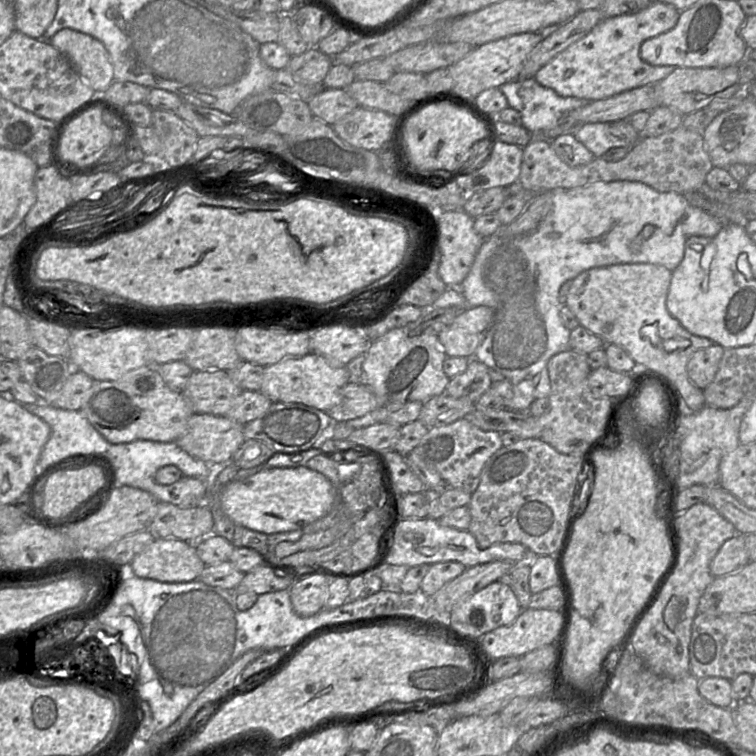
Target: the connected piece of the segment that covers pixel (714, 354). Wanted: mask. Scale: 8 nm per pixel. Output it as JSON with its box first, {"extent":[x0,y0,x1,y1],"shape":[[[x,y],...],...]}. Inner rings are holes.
{"extent":[687,344,725,390],"shape":[[[713,344],[694,352],[687,363],[687,374],[690,381],[704,390],[714,379],[725,348]]]}

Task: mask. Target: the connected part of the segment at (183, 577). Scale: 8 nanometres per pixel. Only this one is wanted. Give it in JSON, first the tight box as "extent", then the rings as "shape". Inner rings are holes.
{"extent":[130,538,205,583],"shape":[[[157,538],[130,563],[136,577],[168,583],[198,580],[205,567],[194,543],[174,538]]]}

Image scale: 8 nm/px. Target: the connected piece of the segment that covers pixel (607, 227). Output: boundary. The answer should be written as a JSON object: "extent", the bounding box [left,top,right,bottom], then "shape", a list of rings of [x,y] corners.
{"extent":[459,181,724,417],"shape":[[[615,181],[615,182],[597,182],[583,187],[572,189],[556,189],[554,195],[554,205],[547,216],[541,221],[537,230],[528,236],[523,237],[498,237],[485,238],[484,243],[476,254],[471,269],[459,286],[460,292],[466,299],[468,307],[486,306],[493,310],[493,320],[489,325],[482,343],[477,347],[474,357],[490,369],[498,371],[511,382],[514,389],[514,397],[509,403],[508,410],[529,412],[531,416],[539,417],[550,410],[549,396],[551,385],[548,375],[547,363],[554,355],[570,349],[569,338],[570,331],[566,328],[560,317],[561,304],[559,302],[559,290],[563,283],[573,280],[576,276],[585,270],[591,268],[605,267],[615,264],[635,264],[649,263],[662,265],[668,270],[673,271],[681,263],[685,252],[685,242],[691,236],[703,236],[712,238],[716,236],[723,228],[724,223],[715,215],[690,203],[685,195],[676,192],[659,192],[649,185],[638,181]]]}

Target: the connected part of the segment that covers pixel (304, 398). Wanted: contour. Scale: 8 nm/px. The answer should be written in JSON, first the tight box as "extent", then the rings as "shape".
{"extent":[260,352,350,412],"shape":[[[310,352],[264,366],[260,391],[272,402],[297,402],[328,412],[341,402],[341,388],[350,382],[346,365],[333,365],[323,355]]]}

